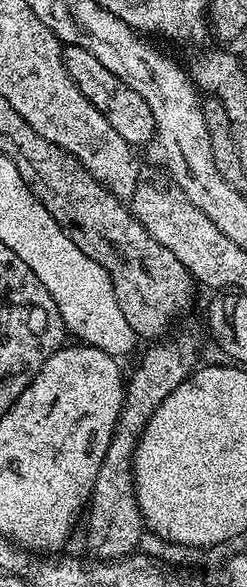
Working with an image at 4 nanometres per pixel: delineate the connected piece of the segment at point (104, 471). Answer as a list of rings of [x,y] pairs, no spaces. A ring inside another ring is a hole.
[[[190,336],[171,339],[149,346],[152,348],[141,357],[132,380],[127,380],[124,404],[110,437],[110,449],[106,449],[106,457],[102,457],[102,469],[98,469],[92,496],[86,504],[88,547],[100,561],[115,561],[133,554],[139,548],[136,546],[140,538],[146,535],[144,518],[136,500],[136,486],[132,483],[132,454],[150,417],[154,417],[154,409],[158,409],[158,405],[162,405],[162,401],[166,401],[166,397],[170,397],[178,385],[182,385],[182,381],[192,374],[198,363],[196,347]]]

